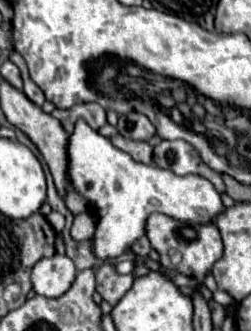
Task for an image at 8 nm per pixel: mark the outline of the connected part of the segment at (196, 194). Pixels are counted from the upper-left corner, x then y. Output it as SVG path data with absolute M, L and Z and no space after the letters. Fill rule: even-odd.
M82 119L76 123L74 133L70 135L70 143L68 143L68 179L72 189L76 189L80 195L84 195L92 205L94 205L94 213L98 217L98 225L96 225L96 237L94 237L94 253L100 259L108 259L108 257L118 257L120 253L128 251L130 245L144 235L144 225L150 213L164 213L176 221L182 223L198 223L198 225L210 225L226 207L222 205L222 199L218 195L218 191L214 189L214 185L210 181L206 181L204 177L198 175L174 175L172 171L160 169L156 165L144 165L144 163L136 163L132 161L132 157L120 149L116 149L110 139L102 137L98 131L90 129Z

